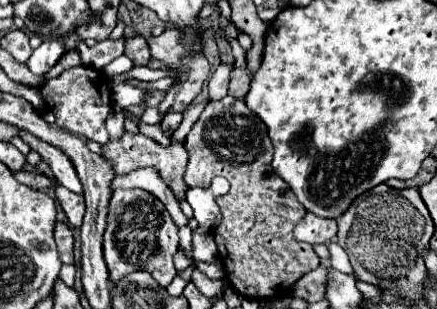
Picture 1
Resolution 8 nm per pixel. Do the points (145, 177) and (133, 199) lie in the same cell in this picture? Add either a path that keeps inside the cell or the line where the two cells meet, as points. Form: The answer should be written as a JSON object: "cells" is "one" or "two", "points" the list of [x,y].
{"cells":"two","points":[[113,191],[118,188],[147,190],[150,194],[160,199],[160,202],[164,204],[166,210],[170,213],[170,216]]}

